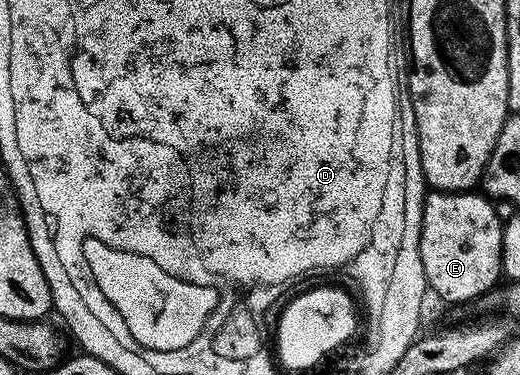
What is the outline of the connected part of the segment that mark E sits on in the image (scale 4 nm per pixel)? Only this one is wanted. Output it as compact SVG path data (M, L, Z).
M429 192L424 198L424 214L420 224L420 254L422 271L428 280L428 288L444 301L475 302L483 293L497 288L501 280L500 256L502 255L502 220L495 214L494 204L483 192L466 193Z

